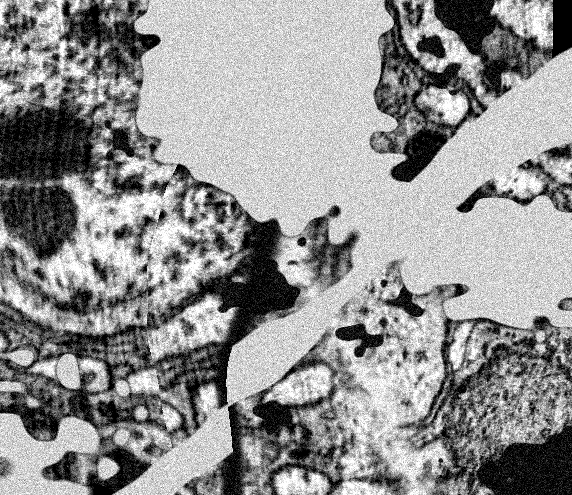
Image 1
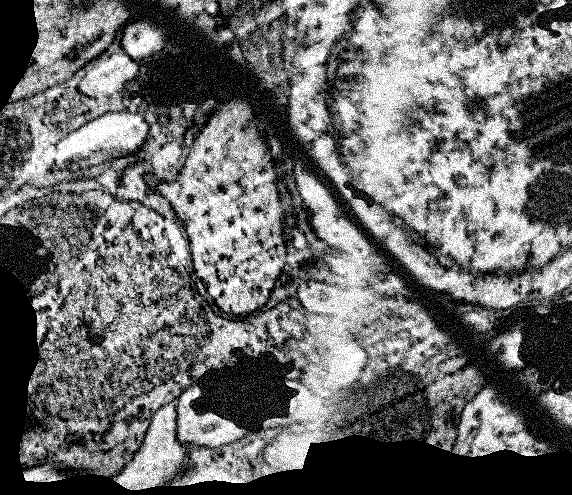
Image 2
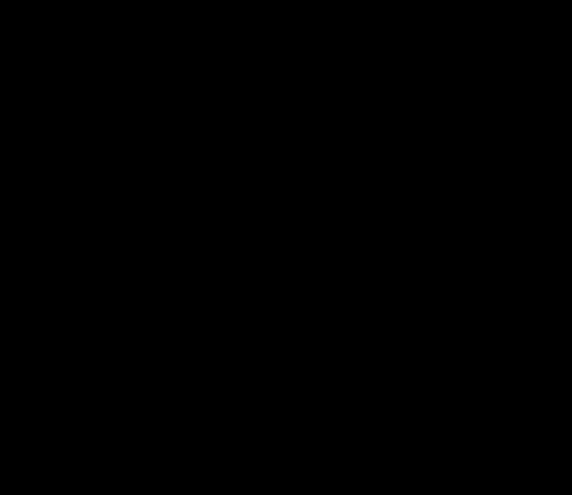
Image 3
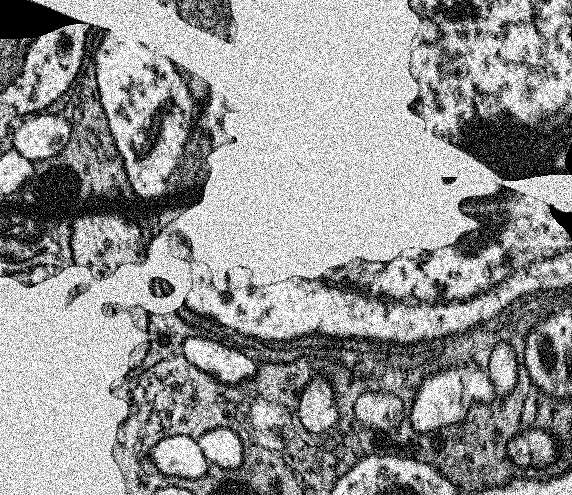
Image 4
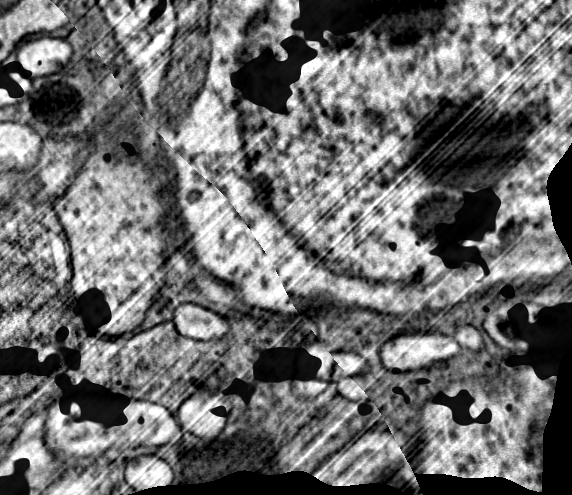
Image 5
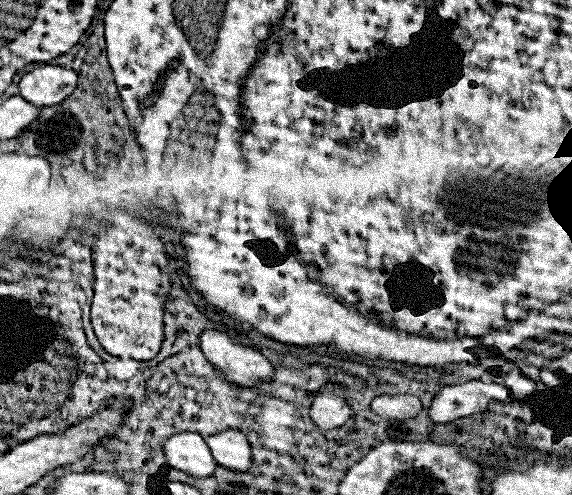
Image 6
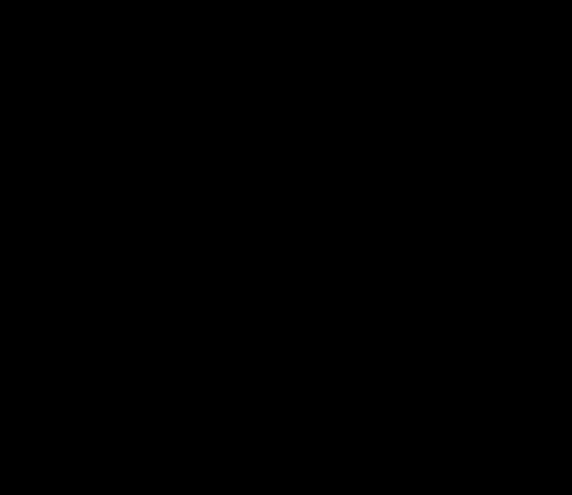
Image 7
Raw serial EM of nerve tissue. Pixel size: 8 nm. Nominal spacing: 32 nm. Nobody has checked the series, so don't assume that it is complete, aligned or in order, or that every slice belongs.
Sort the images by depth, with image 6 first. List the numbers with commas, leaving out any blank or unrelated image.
6, 4, 1, 5, 2

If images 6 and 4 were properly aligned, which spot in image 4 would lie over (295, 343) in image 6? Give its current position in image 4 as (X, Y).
(279, 340)

